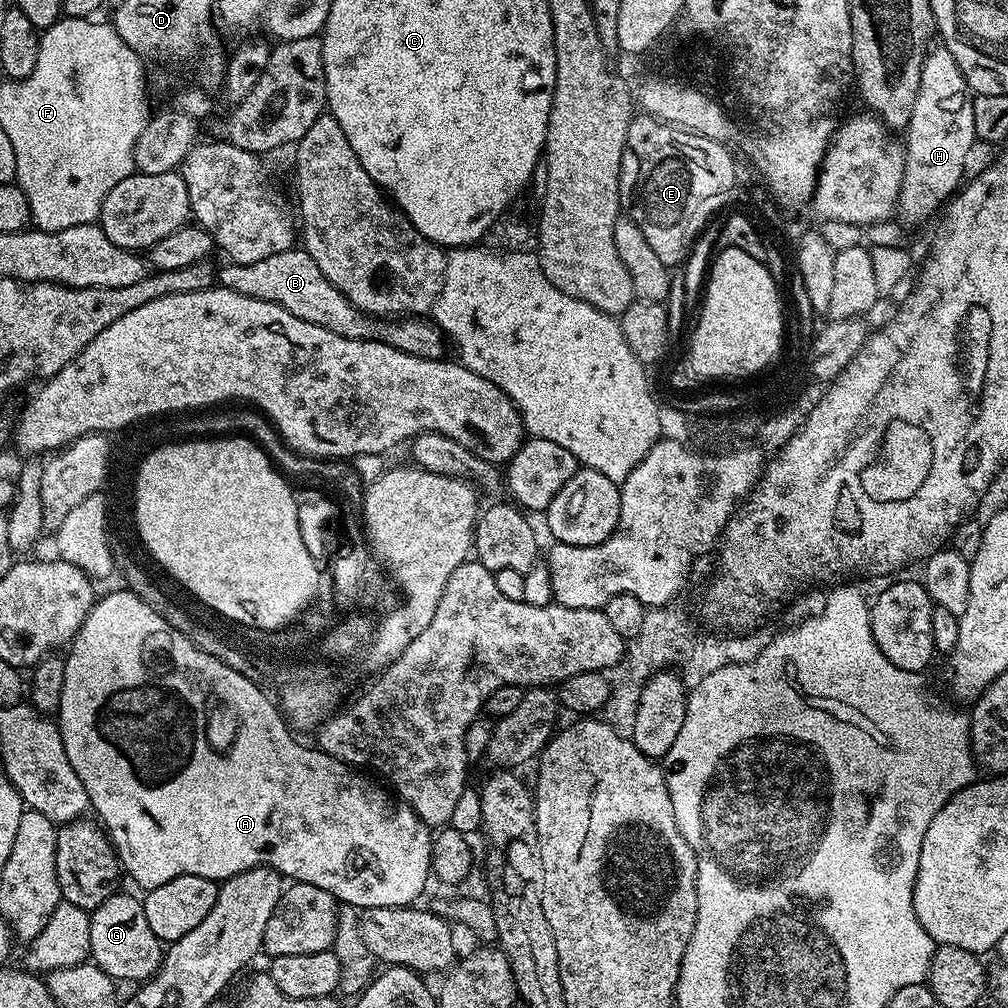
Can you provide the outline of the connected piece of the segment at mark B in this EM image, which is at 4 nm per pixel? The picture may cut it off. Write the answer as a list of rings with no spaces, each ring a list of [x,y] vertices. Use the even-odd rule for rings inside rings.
[[[293,246],[282,254],[270,254],[270,258],[262,258],[262,262],[250,262],[249,264],[225,263],[225,268],[218,272],[219,287],[229,288],[238,294],[246,294],[246,298],[258,298],[262,302],[274,302],[290,314],[302,318],[306,322],[314,322],[334,334],[342,334],[346,338],[355,340],[383,340],[385,344],[394,346],[406,354],[414,354],[418,358],[430,358],[431,360],[445,359],[444,344],[446,348],[446,337],[439,325],[424,316],[406,316],[403,318],[384,319],[370,316],[358,311],[346,297],[333,286],[318,270],[318,262],[310,258],[310,254],[305,252],[303,247]]]

